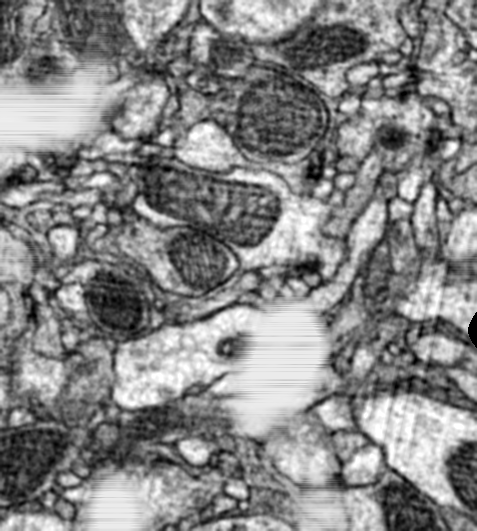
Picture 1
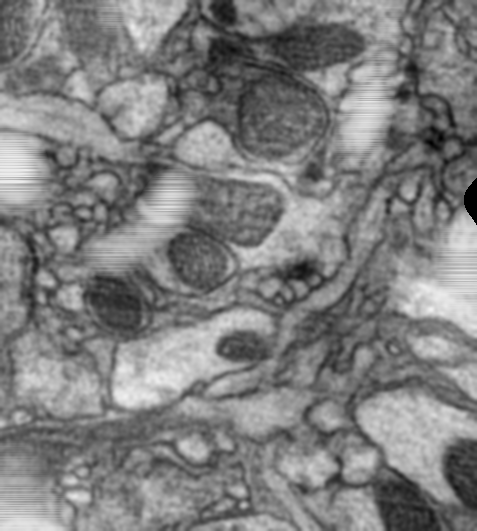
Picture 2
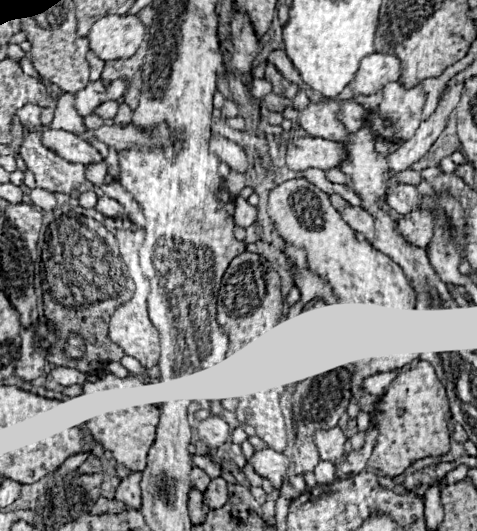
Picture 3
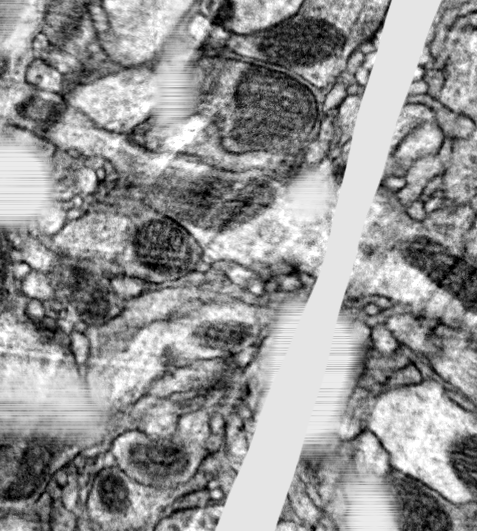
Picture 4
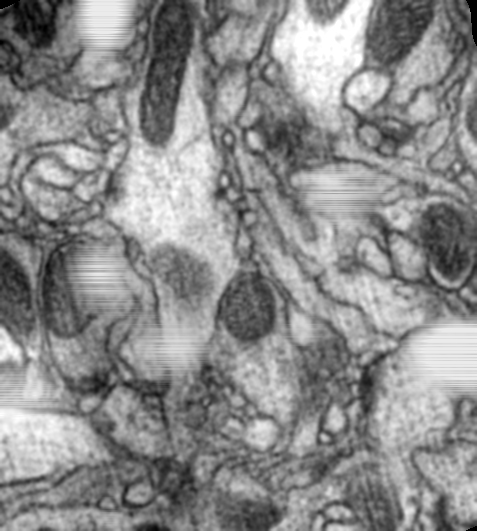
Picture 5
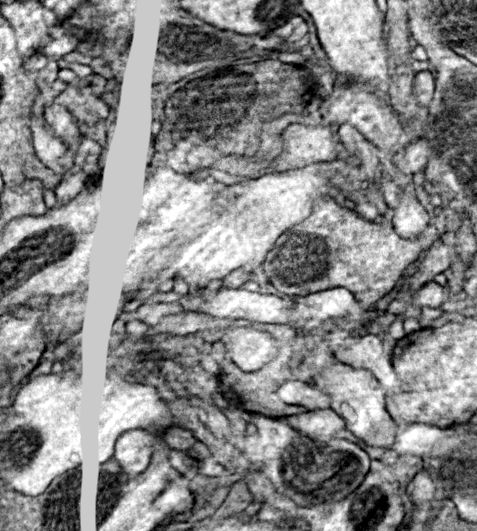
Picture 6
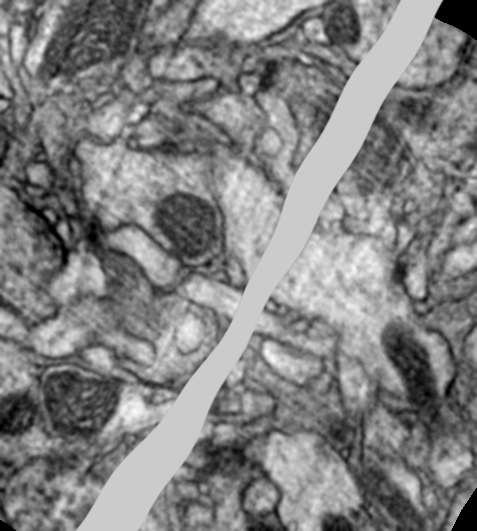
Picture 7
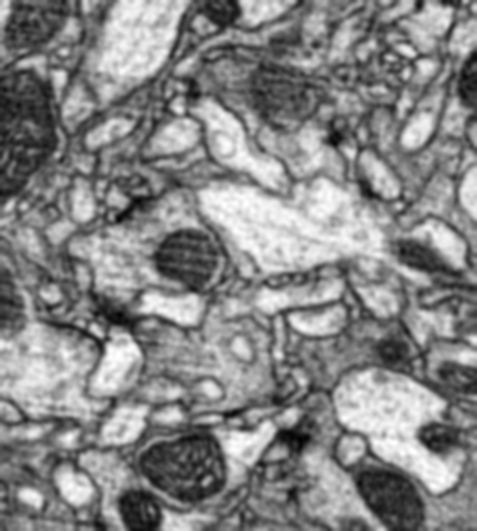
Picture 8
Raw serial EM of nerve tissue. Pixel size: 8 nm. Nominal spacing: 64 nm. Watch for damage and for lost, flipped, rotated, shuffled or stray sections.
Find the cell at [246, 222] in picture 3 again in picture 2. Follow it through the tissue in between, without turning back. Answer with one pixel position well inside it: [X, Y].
[270, 287]

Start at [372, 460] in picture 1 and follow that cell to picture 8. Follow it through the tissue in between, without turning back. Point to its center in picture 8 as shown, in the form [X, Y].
[349, 449]

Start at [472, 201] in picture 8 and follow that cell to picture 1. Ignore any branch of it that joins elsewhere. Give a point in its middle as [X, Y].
[469, 229]

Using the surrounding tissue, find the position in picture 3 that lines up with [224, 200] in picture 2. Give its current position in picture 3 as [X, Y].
[181, 295]

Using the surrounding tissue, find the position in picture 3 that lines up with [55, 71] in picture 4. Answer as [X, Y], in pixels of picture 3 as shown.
[121, 484]

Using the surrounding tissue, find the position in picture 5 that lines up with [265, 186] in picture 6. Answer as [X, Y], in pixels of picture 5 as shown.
[167, 306]

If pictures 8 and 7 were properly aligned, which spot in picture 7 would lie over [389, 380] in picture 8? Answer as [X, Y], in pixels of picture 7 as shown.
[325, 454]

